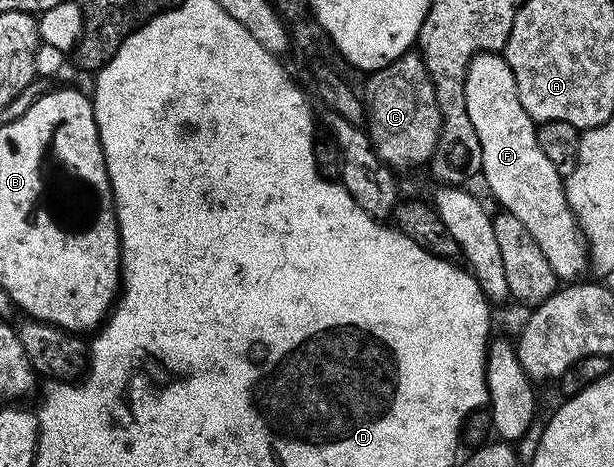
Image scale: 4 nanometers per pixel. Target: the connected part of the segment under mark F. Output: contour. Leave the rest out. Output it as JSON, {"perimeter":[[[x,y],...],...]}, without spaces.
{"perimeter":[[[479,53],[472,59],[466,73],[465,101],[466,113],[481,144],[483,180],[485,179],[490,191],[502,204],[500,206],[525,224],[525,229],[536,239],[541,251],[545,252],[549,265],[559,279],[565,283],[578,280],[584,274],[582,272],[587,271],[589,267],[589,254],[583,231],[568,205],[566,184],[562,176],[537,143],[536,122],[525,111],[525,107],[521,106],[517,96],[516,79],[513,78],[512,69],[502,54]]]}

